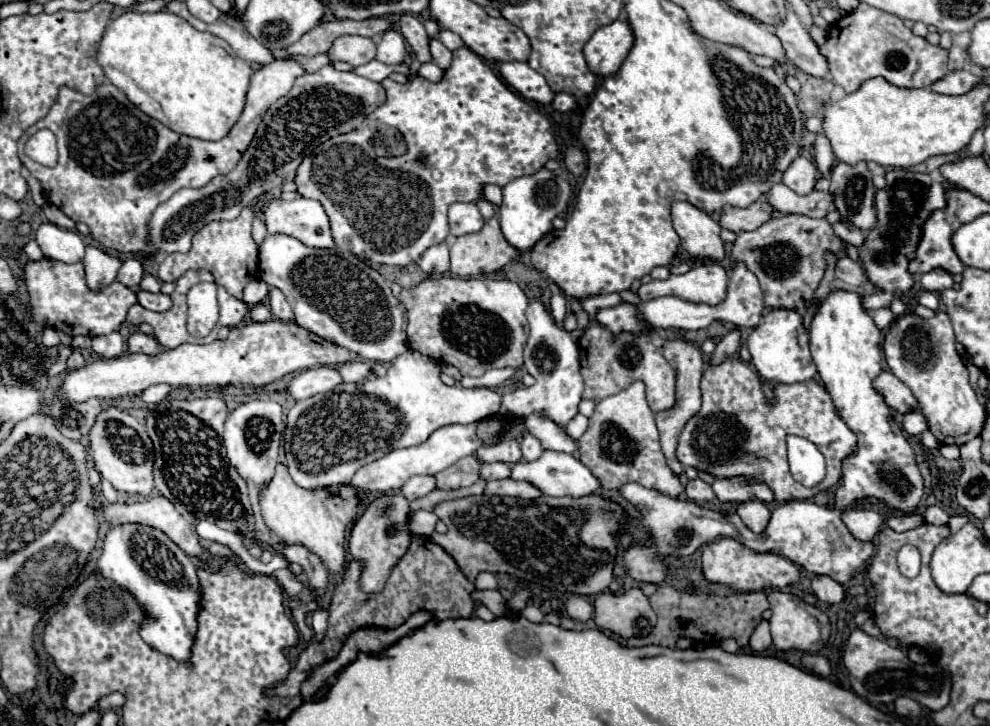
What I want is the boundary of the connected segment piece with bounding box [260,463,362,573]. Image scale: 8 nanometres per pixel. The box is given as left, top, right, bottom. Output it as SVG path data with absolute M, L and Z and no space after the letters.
M280 463L272 483L268 483L268 487L264 487L264 495L260 495L260 507L266 527L280 539L280 543L302 545L310 553L318 555L330 573L342 573L346 569L346 531L358 517L360 497L362 491L356 491L350 485L304 491L292 483L286 465Z

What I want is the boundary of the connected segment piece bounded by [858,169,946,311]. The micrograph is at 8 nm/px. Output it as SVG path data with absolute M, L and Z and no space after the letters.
M904 169L886 171L886 189L876 191L876 225L866 233L864 245L858 249L860 265L866 279L874 285L874 293L862 295L866 311L890 307L896 295L910 293L914 275L908 271L910 261L916 257L916 247L922 237L922 227L930 215L946 207L946 189L926 173L912 173Z

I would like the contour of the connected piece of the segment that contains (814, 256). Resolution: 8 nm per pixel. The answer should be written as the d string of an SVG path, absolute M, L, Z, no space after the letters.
M780 215L766 221L756 231L738 233L732 245L732 265L736 261L748 263L748 269L760 279L760 287L764 291L764 301L768 307L794 309L800 315L804 315L812 293L824 277L824 251L840 253L842 249L844 241L834 235L832 225L826 219L812 219L804 215Z

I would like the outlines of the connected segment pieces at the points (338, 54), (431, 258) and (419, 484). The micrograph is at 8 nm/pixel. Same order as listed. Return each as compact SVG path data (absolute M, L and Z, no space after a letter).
M356 35L338 37L328 49L330 61L346 61L354 67L372 61L374 55L376 55L376 41L368 37L356 37Z
M448 243L430 247L418 261L418 267L424 275L442 275L448 271Z
M412 477L408 479L408 483L404 483L404 487L400 489L400 493L408 499L408 501L414 501L414 499L420 499L424 495L428 495L432 489L436 487L436 481L434 477Z

